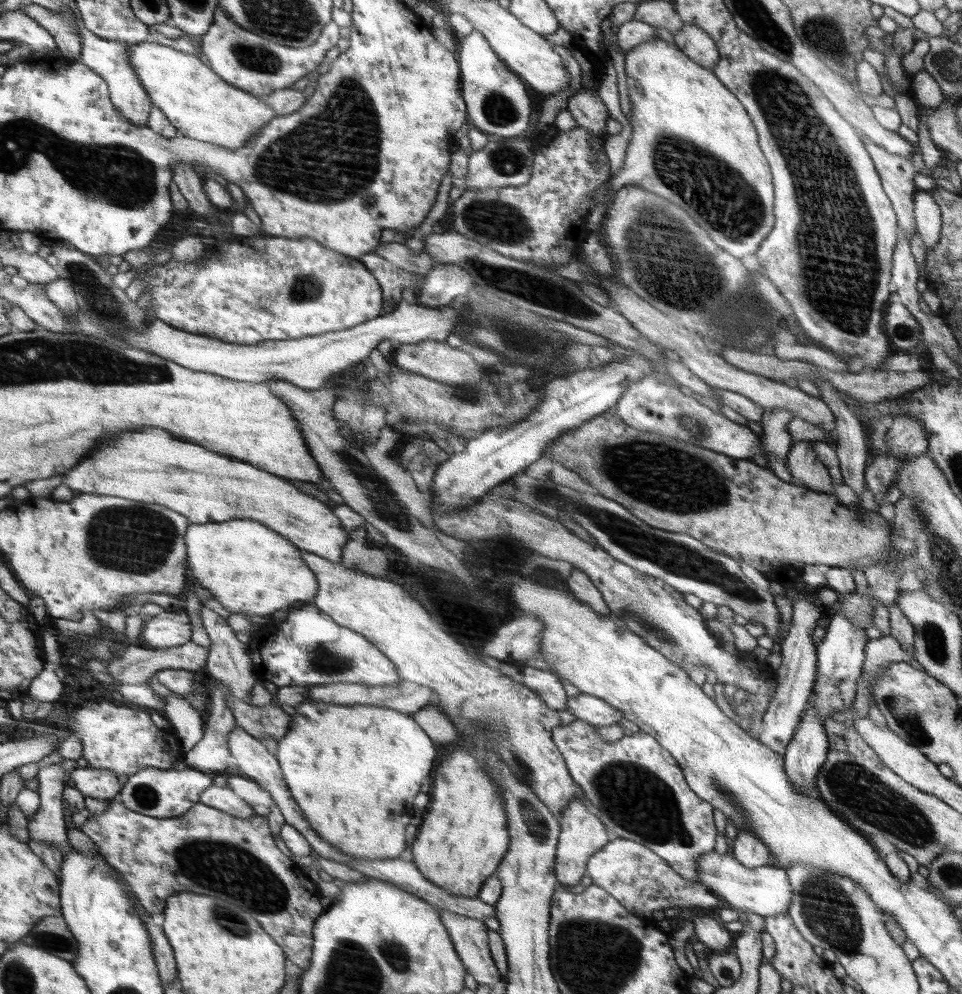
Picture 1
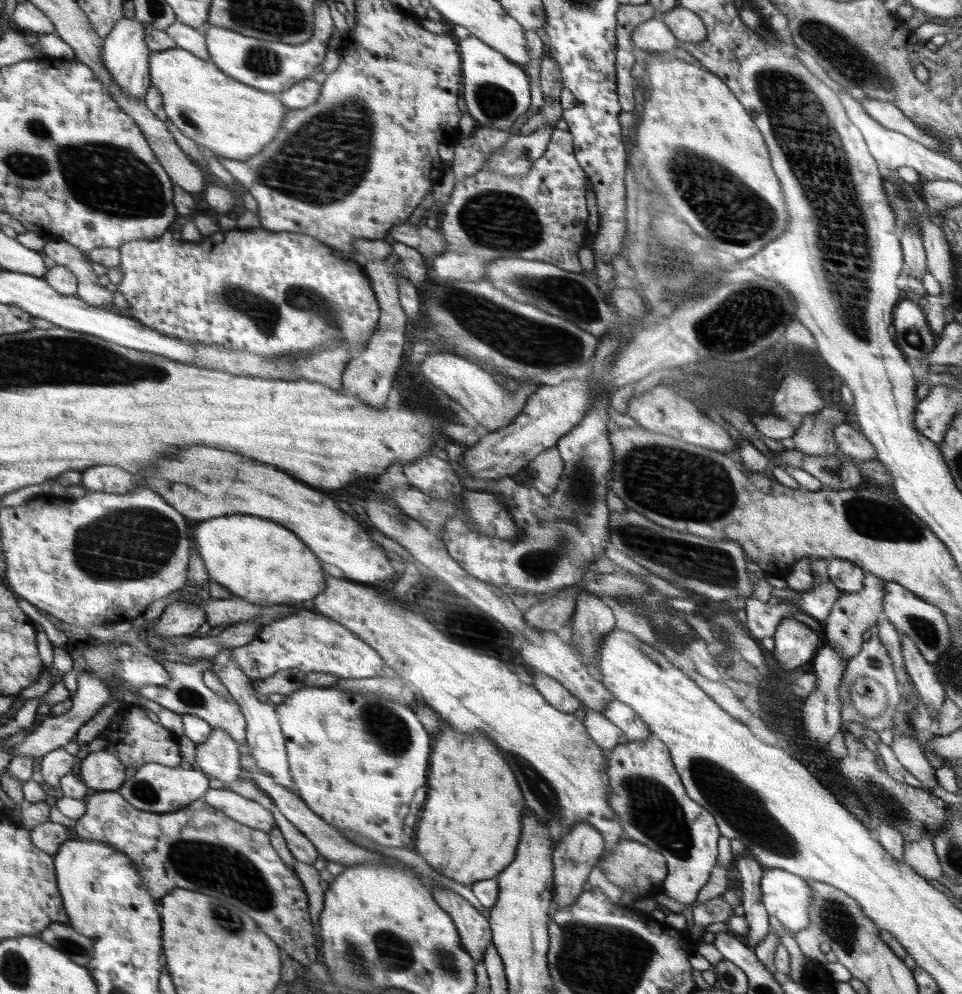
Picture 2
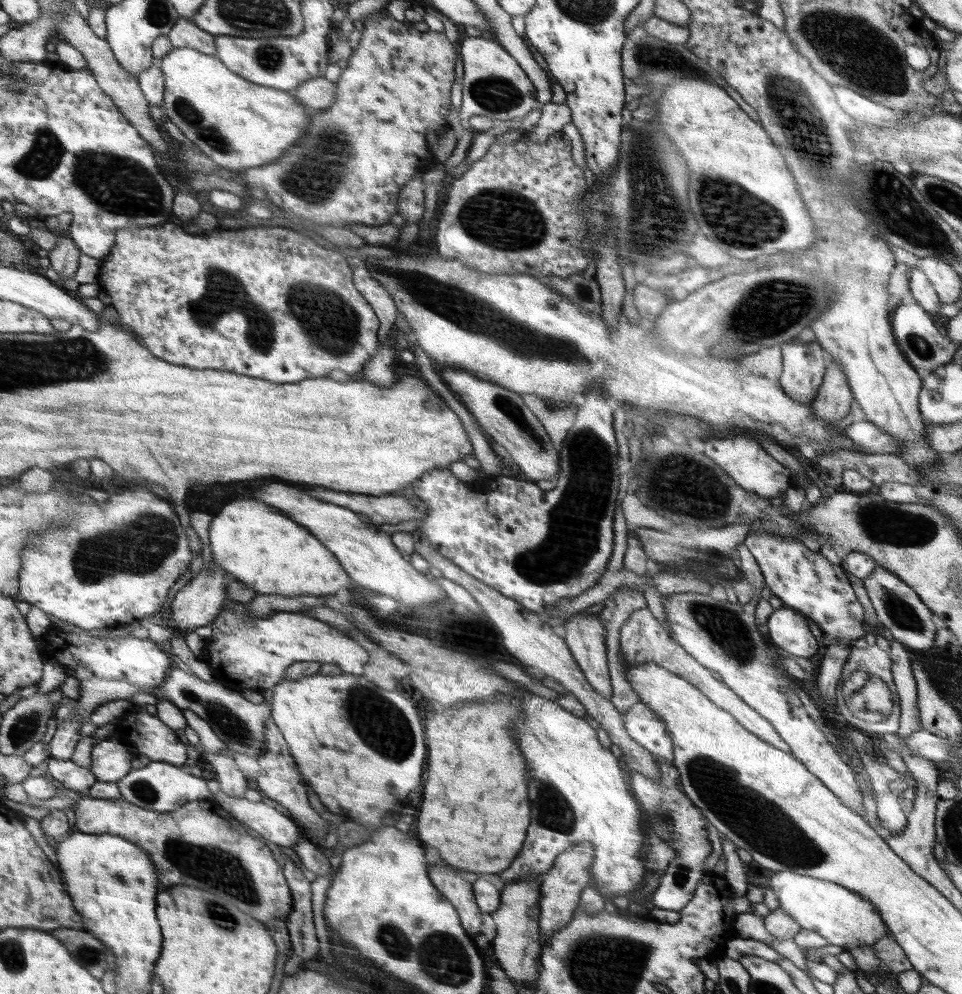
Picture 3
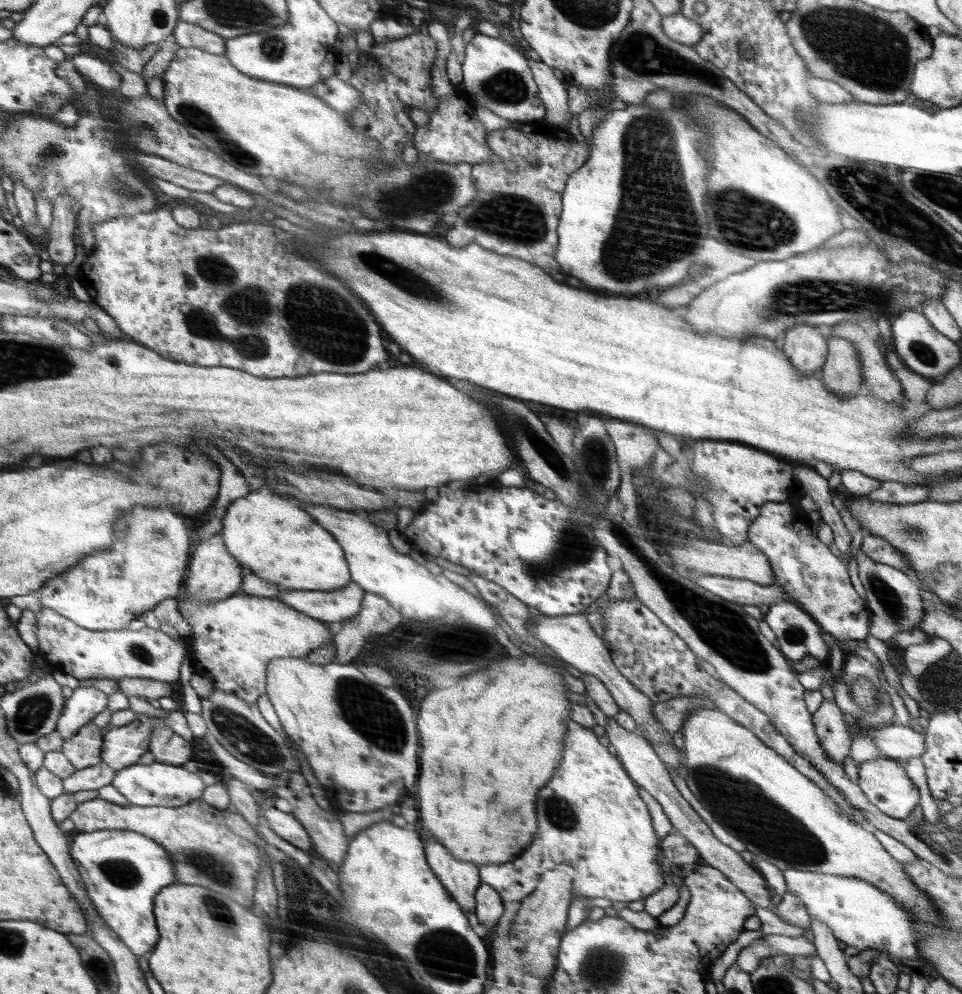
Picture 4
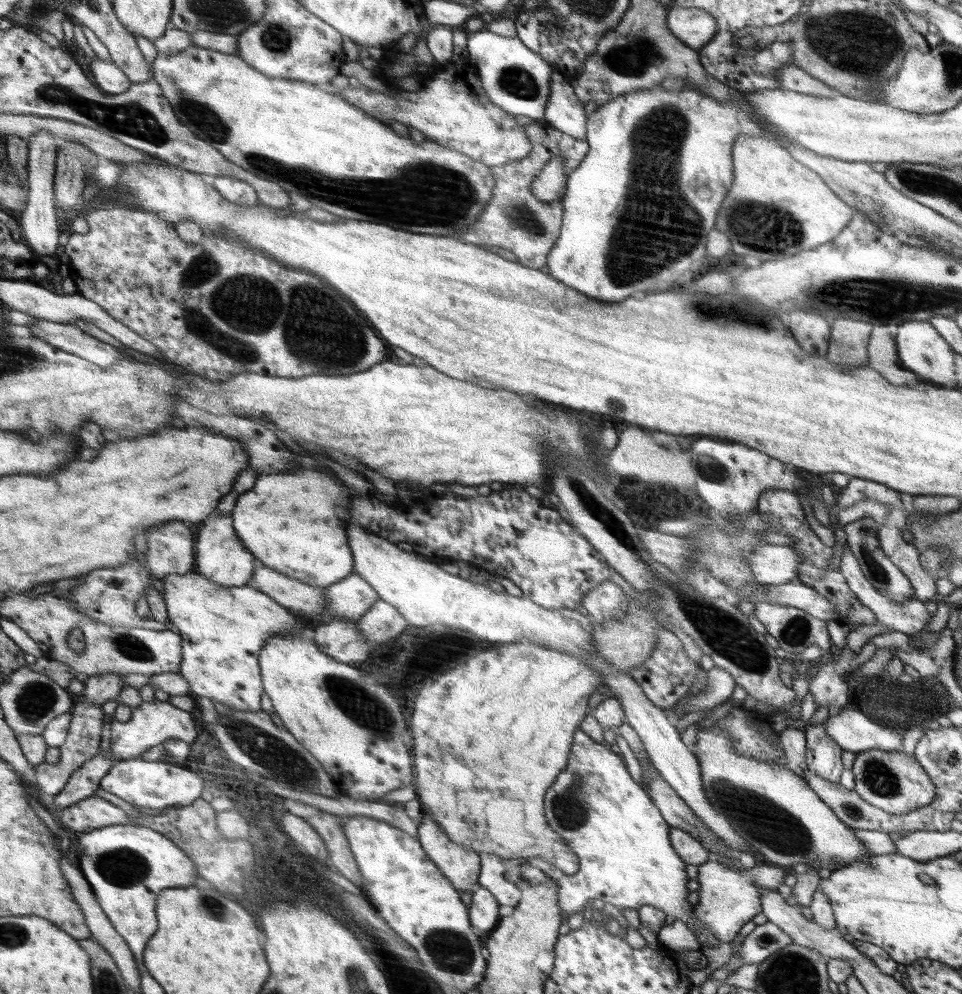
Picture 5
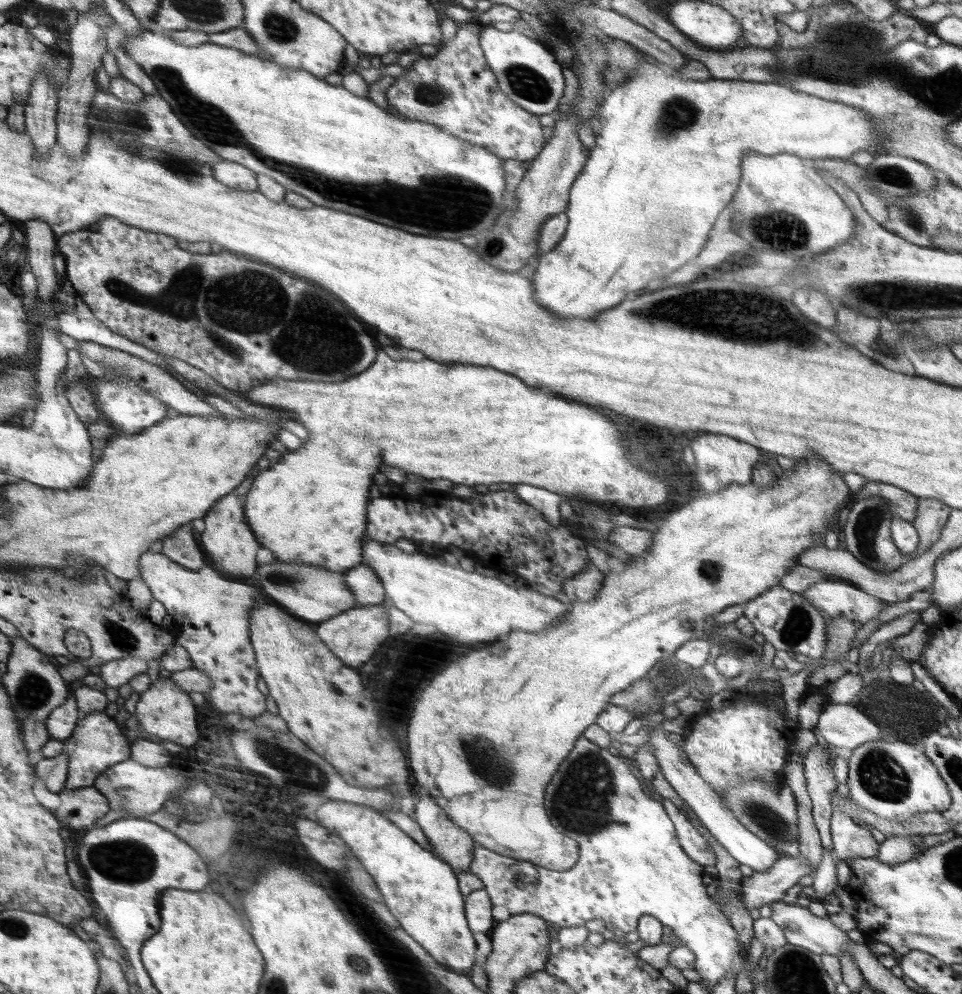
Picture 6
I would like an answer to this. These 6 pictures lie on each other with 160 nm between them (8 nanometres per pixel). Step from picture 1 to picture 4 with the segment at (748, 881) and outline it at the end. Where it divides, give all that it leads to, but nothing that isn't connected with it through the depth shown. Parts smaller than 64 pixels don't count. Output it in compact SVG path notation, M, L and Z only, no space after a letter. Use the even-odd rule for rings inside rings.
M788 869L783 871L786 888L806 907L811 918L817 918L826 924L839 941L848 947L853 946L860 951L866 949L884 949L890 957L900 960L914 960L919 958L917 942L919 932L915 926L913 916L909 915L904 908L900 908L893 896L876 888L873 884L860 880L856 876L834 876L832 874L820 874L810 870Z

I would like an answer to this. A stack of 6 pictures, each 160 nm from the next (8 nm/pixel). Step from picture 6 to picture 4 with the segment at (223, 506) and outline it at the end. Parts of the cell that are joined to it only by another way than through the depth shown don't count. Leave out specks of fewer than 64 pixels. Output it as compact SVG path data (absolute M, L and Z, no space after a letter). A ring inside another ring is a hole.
M218 533L213 537L202 540L195 550L184 591L186 597L205 600L205 602L224 600L240 591L245 574L246 571L242 569L242 565L226 550L223 538Z

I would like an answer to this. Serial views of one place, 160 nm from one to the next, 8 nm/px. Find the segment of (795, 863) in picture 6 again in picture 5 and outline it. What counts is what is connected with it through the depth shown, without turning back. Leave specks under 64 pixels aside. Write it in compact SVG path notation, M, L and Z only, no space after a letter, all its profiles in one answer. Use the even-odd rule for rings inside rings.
M708 860L698 865L697 882L700 885L696 891L694 907L695 920L703 922L713 930L713 935L719 944L726 944L739 934L739 930L746 922L752 920L761 912L760 895L762 891L777 891L778 886L784 883L785 877L791 870L770 863L755 865L753 868L736 871L716 860Z

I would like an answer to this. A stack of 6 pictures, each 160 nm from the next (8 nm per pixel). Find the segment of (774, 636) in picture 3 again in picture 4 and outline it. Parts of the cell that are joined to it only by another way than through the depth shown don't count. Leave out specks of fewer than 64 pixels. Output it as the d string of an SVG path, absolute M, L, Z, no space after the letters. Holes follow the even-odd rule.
M798 604L772 605L763 620L776 635L778 648L793 661L810 655L822 662L828 656L828 646L820 638L820 625Z

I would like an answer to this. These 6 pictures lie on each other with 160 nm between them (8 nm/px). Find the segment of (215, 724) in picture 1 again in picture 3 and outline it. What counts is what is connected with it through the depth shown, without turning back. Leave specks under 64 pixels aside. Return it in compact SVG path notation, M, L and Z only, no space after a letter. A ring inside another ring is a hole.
M208 752L208 760L214 767L216 780L220 783L220 791L224 794L233 797L244 797L244 790L247 790L247 777L238 769L233 755L233 752Z

